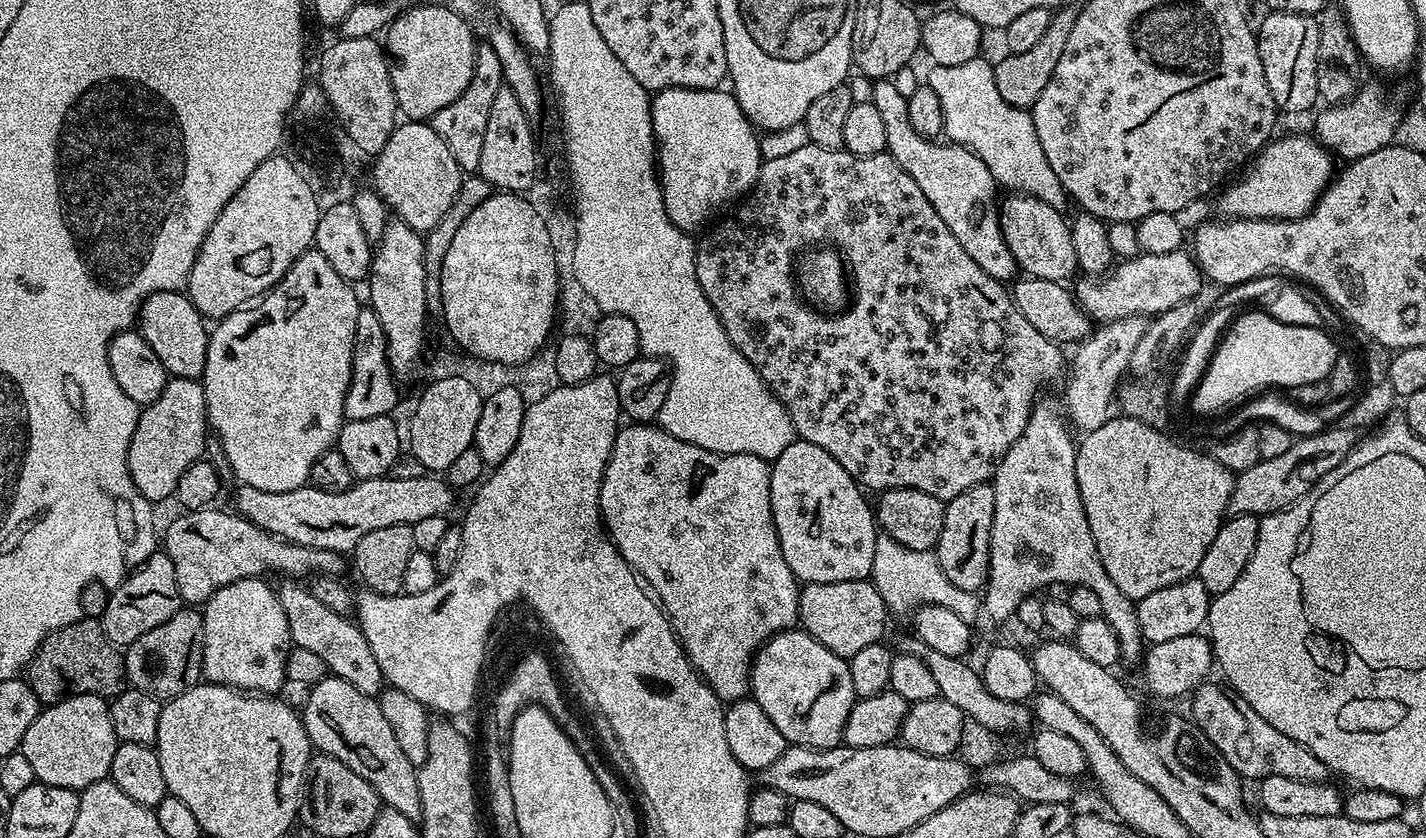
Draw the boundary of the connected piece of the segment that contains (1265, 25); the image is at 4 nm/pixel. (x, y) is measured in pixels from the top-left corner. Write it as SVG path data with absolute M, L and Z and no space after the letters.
M1269 11L1268 17L1261 22L1256 32L1258 58L1262 58L1262 70L1266 74L1266 86L1270 86L1270 94L1274 98L1277 109L1284 112L1304 112L1312 108L1320 100L1318 90L1318 34L1320 21L1315 15L1302 12Z

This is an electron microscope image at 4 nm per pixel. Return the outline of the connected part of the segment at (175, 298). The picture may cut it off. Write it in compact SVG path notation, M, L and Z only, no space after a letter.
M183 291L155 292L140 305L138 331L146 338L154 354L158 354L162 366L172 378L200 380L203 377L210 335L209 329L204 329L204 324L205 317L201 316Z

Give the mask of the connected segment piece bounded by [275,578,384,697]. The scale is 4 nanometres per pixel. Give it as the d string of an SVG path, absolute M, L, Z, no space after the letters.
M284 578L275 585L278 602L282 602L282 611L286 614L286 622L290 626L292 643L302 650L310 650L326 662L329 673L362 690L368 696L379 695L384 686L381 667L370 644L362 634L359 623L353 622L348 616L330 610L323 602L314 598L311 587L304 588L299 579Z

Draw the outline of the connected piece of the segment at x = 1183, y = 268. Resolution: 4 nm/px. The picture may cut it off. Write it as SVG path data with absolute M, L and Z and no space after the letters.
M1181 250L1170 254L1129 256L1121 259L1107 274L1084 274L1079 278L1081 280L1074 287L1074 295L1088 317L1096 322L1124 322L1132 315L1159 316L1182 302L1196 300L1202 273L1195 255Z

